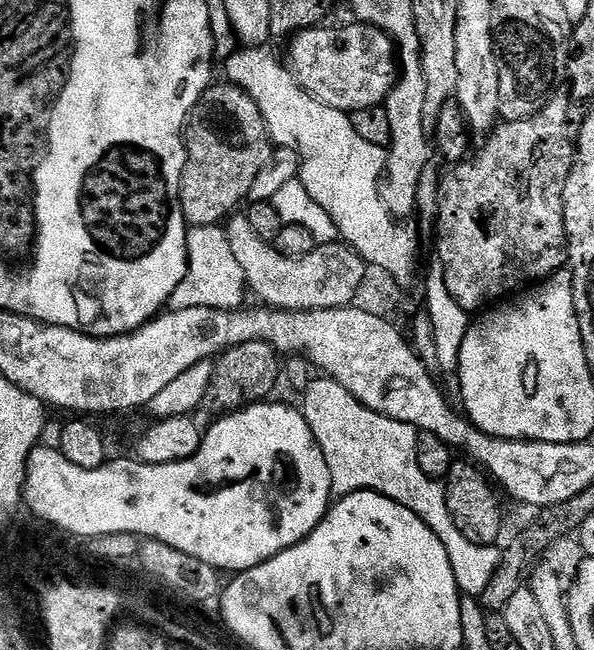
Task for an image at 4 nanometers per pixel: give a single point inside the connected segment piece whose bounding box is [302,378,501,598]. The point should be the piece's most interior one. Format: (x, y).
(367, 452)

